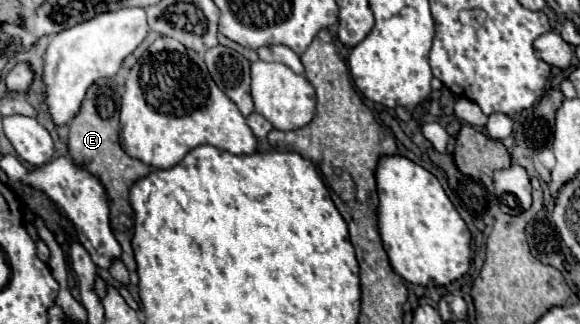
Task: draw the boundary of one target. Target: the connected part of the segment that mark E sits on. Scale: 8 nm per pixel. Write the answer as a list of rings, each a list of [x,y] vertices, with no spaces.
[[[102,78],[94,82],[86,92],[86,98],[82,102],[78,116],[70,122],[68,154],[76,166],[84,166],[90,174],[94,174],[102,182],[108,194],[108,200],[112,202],[112,206],[116,206],[116,210],[110,210],[112,232],[122,246],[122,262],[126,264],[130,272],[136,272],[136,262],[134,262],[134,254],[130,246],[132,232],[134,232],[134,212],[128,202],[128,190],[136,180],[144,178],[150,172],[150,168],[144,162],[124,154],[118,142],[118,136],[116,136],[118,134],[116,132],[116,106],[120,108],[120,90],[114,84],[114,80]]]

